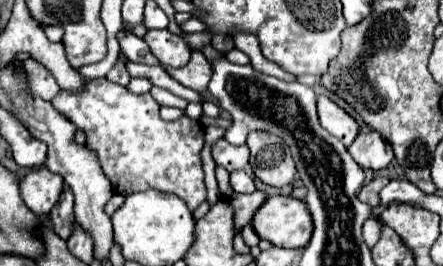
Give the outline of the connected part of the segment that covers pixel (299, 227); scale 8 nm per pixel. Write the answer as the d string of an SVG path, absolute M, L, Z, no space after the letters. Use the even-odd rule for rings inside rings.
M292 196L268 198L262 204L262 208L256 212L252 226L262 240L270 240L274 246L280 246L280 248L304 248L312 236L312 216L308 214L308 206L304 200L298 200Z

